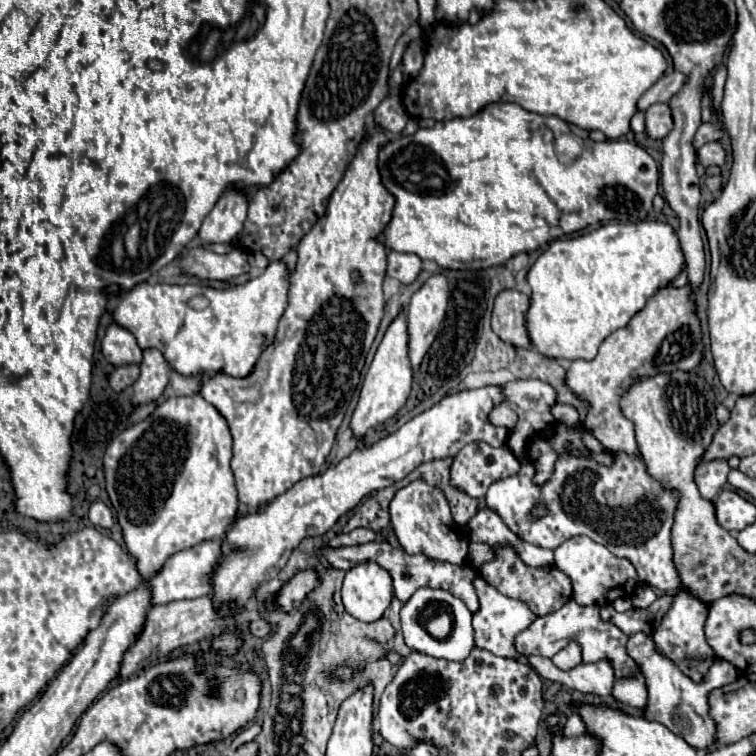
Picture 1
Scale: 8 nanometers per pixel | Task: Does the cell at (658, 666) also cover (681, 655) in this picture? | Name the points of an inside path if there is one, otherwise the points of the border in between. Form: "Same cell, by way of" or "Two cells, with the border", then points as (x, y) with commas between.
Two cells, with the border (652, 639), (658, 653), (661, 653), (666, 659), (673, 661), (678, 666), (678, 669), (693, 681)

